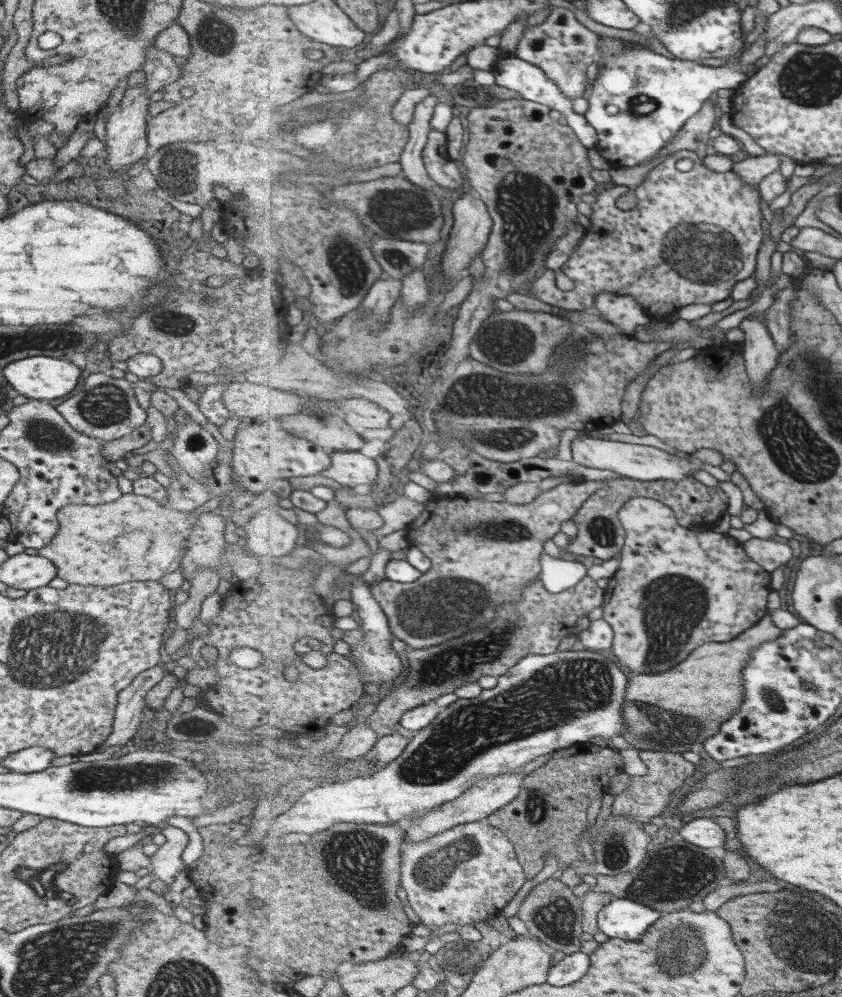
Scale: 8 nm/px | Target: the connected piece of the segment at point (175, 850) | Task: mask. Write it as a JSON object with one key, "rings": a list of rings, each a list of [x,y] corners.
{"rings":[[[172,825],[158,830],[166,837],[166,842],[160,845],[155,854],[151,856],[151,869],[155,878],[170,885],[174,882],[176,874],[189,871],[181,855],[188,844],[188,835]]]}

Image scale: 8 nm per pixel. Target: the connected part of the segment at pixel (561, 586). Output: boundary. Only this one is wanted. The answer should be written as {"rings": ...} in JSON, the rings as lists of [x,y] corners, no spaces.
{"rings":[[[543,554],[541,580],[544,588],[556,594],[565,592],[577,585],[588,575],[589,569],[579,561],[571,561]]]}

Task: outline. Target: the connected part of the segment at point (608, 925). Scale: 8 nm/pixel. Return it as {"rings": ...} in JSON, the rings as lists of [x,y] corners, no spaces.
{"rings":[[[616,897],[599,914],[599,927],[610,938],[642,940],[642,937],[663,917],[661,910],[630,898]]]}

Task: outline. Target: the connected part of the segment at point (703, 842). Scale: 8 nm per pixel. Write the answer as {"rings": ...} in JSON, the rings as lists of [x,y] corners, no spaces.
{"rings":[[[697,818],[689,820],[681,827],[680,834],[686,839],[704,848],[716,848],[726,844],[726,830],[714,822],[712,818]]]}

